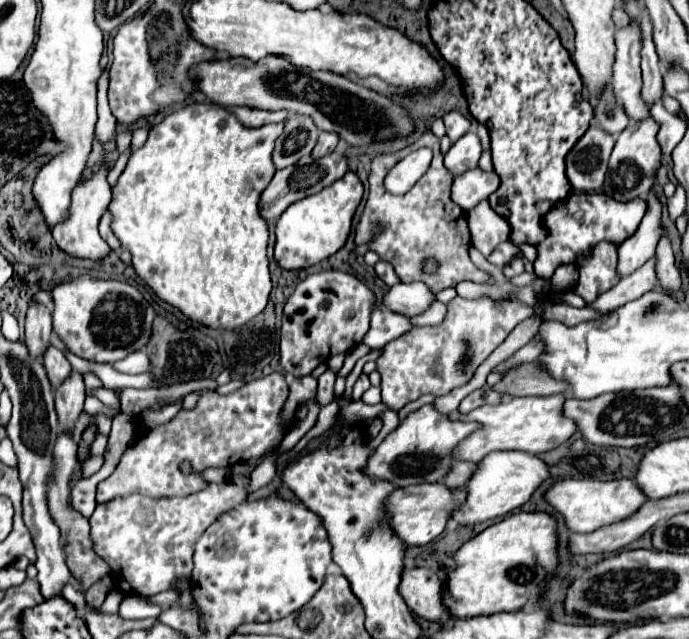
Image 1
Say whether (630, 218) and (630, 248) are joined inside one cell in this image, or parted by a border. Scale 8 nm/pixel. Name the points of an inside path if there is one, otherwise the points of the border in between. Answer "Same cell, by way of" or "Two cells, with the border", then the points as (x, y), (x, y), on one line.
Two cells, with the border (619, 245), (621, 241), (629, 238), (638, 229), (647, 210), (646, 199)

